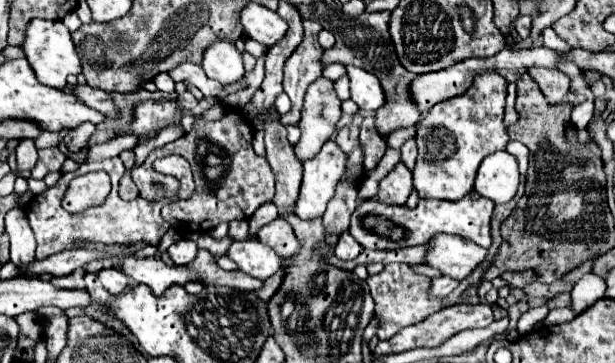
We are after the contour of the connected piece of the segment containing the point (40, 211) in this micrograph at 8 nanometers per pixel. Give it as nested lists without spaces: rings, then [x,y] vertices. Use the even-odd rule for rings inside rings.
[[[112,157],[112,159],[98,161],[98,163],[84,163],[76,171],[64,173],[54,187],[48,187],[44,193],[36,195],[24,209],[26,219],[30,223],[30,229],[34,231],[37,242],[36,258],[42,260],[60,253],[60,251],[74,249],[74,245],[82,243],[82,241],[94,241],[94,243],[104,243],[104,245],[128,243],[128,241],[146,241],[150,245],[158,245],[160,237],[170,229],[170,225],[160,217],[162,205],[168,203],[170,199],[148,201],[148,199],[138,197],[134,201],[122,201],[118,197],[118,181],[120,181],[120,177],[122,177],[122,161],[120,161],[120,157]],[[100,169],[106,171],[112,177],[112,191],[110,191],[106,203],[102,207],[88,209],[88,211],[80,213],[80,215],[72,215],[72,213],[64,211],[60,201],[64,197],[64,191],[66,191],[68,183],[74,177],[80,177],[80,175],[90,173],[90,171],[100,171]]]

